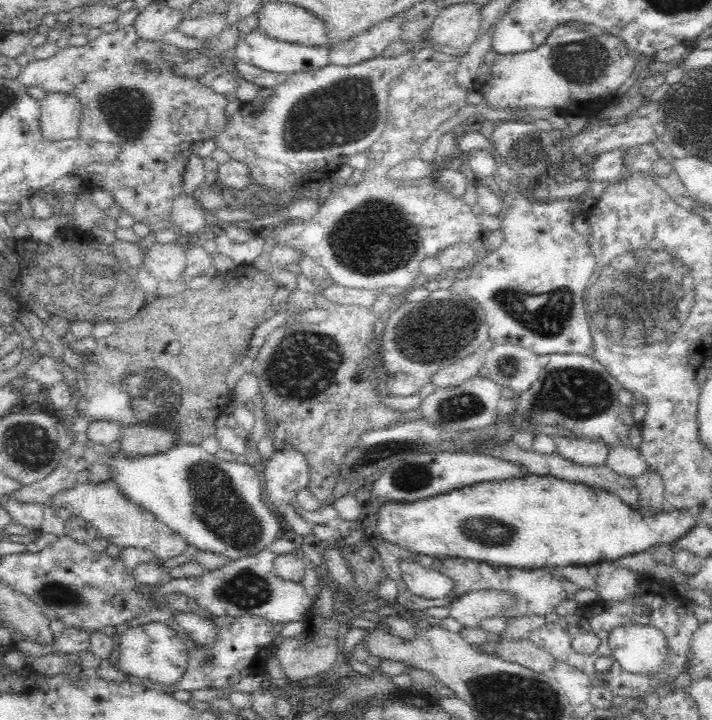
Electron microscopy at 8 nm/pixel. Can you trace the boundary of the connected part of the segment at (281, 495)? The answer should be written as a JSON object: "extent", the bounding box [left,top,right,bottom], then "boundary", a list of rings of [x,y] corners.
{"extent":[261,447,310,510],"boundary":[[[294,447],[283,451],[273,451],[261,472],[266,483],[266,500],[278,510],[284,510],[290,504],[296,504],[296,494],[307,488],[310,477],[309,467],[302,453]]]}

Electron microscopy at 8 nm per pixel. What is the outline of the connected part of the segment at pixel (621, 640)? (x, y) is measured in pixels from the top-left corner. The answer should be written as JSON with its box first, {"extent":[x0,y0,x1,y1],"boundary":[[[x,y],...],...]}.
{"extent":[607,624,668,676],"boundary":[[[620,624],[608,632],[607,644],[624,673],[658,676],[668,662],[666,637],[653,625]]]}

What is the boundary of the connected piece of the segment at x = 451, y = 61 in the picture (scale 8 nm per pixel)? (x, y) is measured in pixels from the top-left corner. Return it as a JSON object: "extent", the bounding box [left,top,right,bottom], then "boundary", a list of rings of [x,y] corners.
{"extent":[264,46,482,292],"boundary":[[[431,46],[417,50],[409,69],[389,84],[386,124],[380,138],[366,152],[367,164],[364,170],[351,183],[334,188],[308,221],[285,224],[282,229],[275,228],[264,240],[270,237],[276,242],[274,247],[284,246],[302,252],[304,259],[314,260],[317,266],[323,268],[325,276],[330,276],[333,284],[338,286],[368,290],[389,290],[401,286],[407,292],[421,284],[419,268],[425,259],[436,258],[451,246],[472,244],[482,230],[482,220],[479,212],[474,206],[465,203],[463,197],[452,196],[440,186],[406,186],[406,180],[389,177],[390,170],[399,163],[418,158],[420,147],[432,132],[467,105],[467,92],[458,87],[454,77],[460,60],[461,55],[434,51]]]}

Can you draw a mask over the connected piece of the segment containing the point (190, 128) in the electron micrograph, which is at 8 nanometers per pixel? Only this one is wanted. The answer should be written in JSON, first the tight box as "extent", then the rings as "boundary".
{"extent":[11,25,231,233],"boundary":[[[130,25],[102,33],[79,47],[66,46],[46,60],[31,61],[11,73],[26,88],[34,85],[40,86],[47,93],[72,94],[81,102],[83,113],[79,124],[80,138],[117,144],[121,151],[111,163],[93,162],[78,167],[76,175],[89,186],[110,193],[124,213],[140,223],[150,225],[154,233],[171,226],[171,211],[176,198],[182,195],[182,172],[188,156],[193,154],[192,144],[206,138],[214,139],[216,134],[225,129],[224,106],[231,97],[214,93],[210,87],[200,85],[198,79],[186,80],[174,76],[170,63],[158,59],[161,42],[140,38],[136,29]]]}

